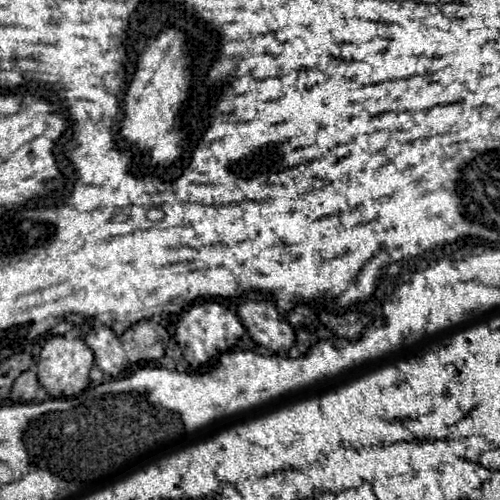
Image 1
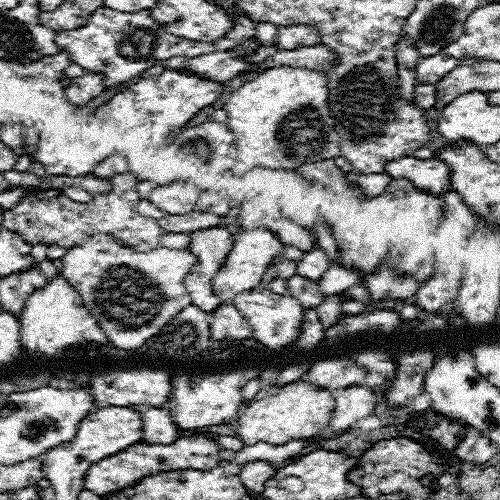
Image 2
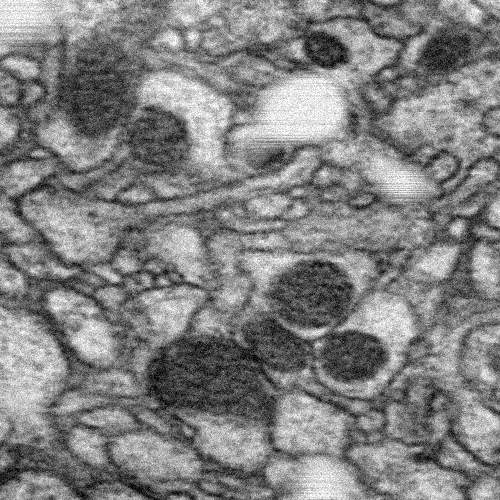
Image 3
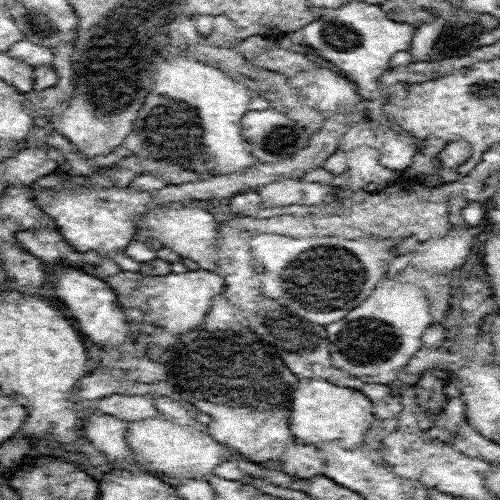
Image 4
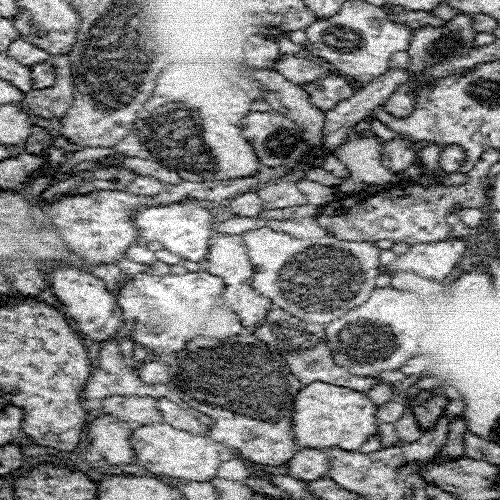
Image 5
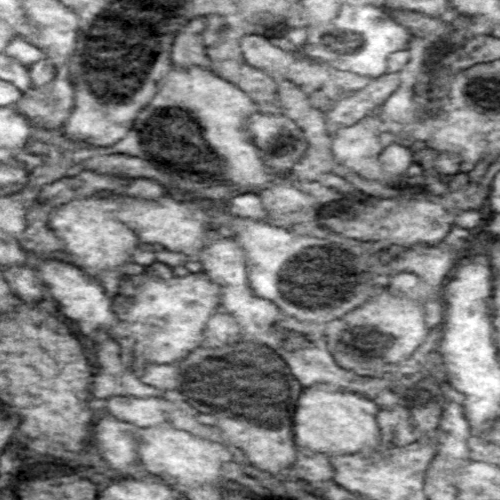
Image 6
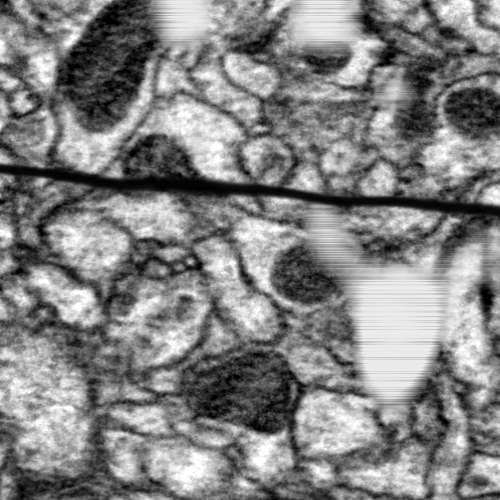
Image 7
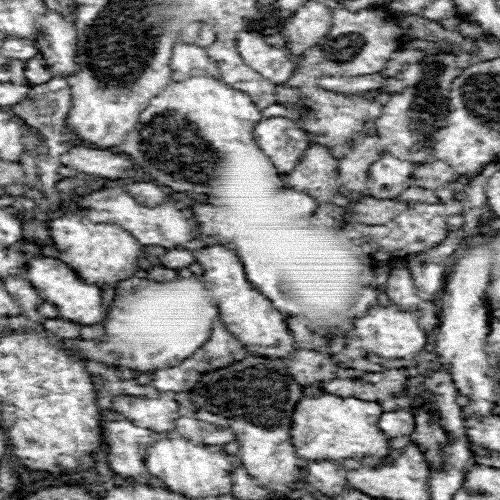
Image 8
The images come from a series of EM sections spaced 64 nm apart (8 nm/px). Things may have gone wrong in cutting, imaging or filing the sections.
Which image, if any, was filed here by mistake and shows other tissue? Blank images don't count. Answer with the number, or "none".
1

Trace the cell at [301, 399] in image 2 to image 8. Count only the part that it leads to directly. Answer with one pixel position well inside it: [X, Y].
[190, 470]

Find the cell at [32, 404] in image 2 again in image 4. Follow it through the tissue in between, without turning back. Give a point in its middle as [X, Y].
[410, 456]

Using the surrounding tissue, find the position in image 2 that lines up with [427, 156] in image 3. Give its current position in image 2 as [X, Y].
[16, 147]

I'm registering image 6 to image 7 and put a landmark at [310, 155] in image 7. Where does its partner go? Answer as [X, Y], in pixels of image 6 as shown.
[323, 139]

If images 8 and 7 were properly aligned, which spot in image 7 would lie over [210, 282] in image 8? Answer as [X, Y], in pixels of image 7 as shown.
[206, 276]

